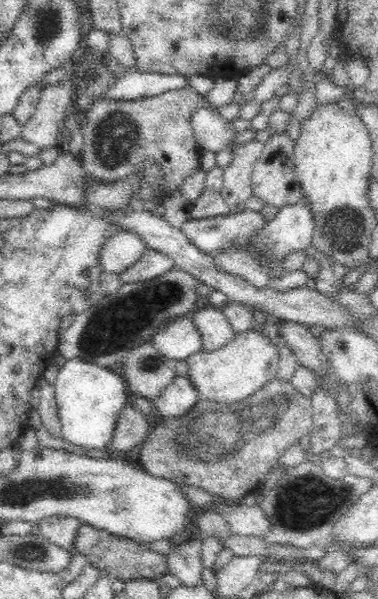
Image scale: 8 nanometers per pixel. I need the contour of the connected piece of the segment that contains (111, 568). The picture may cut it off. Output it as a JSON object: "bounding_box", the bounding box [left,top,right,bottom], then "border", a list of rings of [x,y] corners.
{"bounding_box":[73,525,168,583],"border":[[[81,525],[73,542],[73,551],[83,555],[86,563],[124,583],[137,579],[160,579],[167,572],[168,559],[134,540],[113,536],[105,531]]]}

